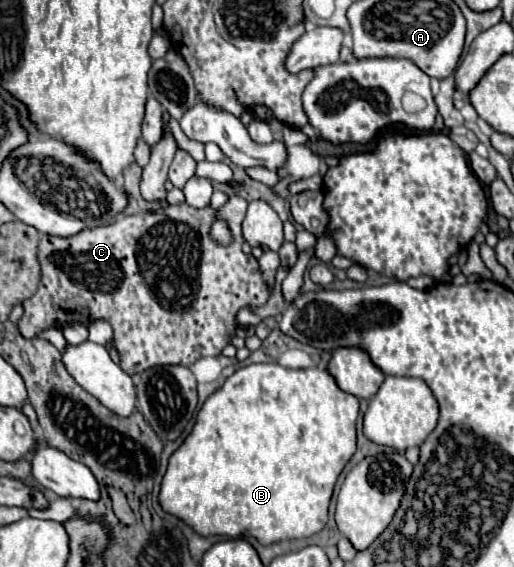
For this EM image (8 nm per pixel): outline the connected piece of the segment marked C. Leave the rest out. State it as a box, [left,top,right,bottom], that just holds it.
[18,197,270,375]

